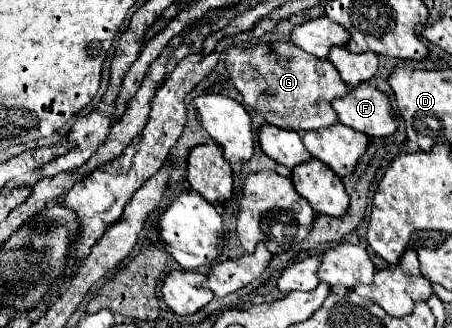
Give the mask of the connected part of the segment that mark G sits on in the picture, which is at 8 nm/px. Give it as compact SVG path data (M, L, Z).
M291 42L257 44L253 48L231 46L225 54L225 66L227 66L227 72L229 72L235 88L243 94L243 100L247 106L257 110L269 124L285 128L285 130L295 130L299 134L335 126L339 122L339 118L337 118L337 112L333 110L331 102L335 98L341 98L351 92L351 88L339 78L339 72L335 70L335 66L331 62L327 62L325 58L311 56L311 54L299 50Z

